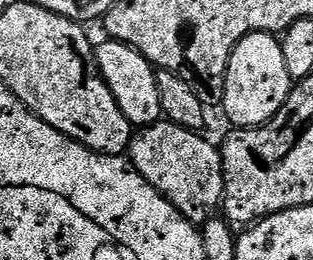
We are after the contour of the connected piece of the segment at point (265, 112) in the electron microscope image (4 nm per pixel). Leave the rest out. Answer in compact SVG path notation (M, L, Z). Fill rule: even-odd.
M252 33L244 37L235 47L227 67L225 80L225 99L223 110L225 117L230 121L230 126L239 129L254 129L256 125L266 125L272 117L283 107L289 98L291 82L287 75L287 63L283 59L283 47L280 40L272 33Z

